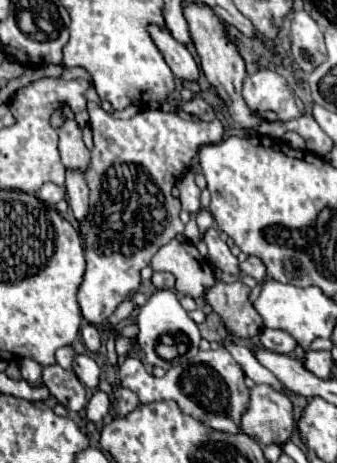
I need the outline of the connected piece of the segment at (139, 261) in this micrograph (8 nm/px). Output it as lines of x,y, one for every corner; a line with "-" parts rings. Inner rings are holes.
88,102
88,114
90,114
90,128
94,134
92,162
88,172
84,174
90,188
90,214
86,222
80,224
80,234
86,244
84,256
88,266
82,288
78,290
78,304
82,316
90,324
108,330
110,314
118,308
118,304
124,298
128,298
138,290
140,270
150,264
150,258
162,244
170,242
176,234
184,230
184,224
180,220
180,200
172,198
172,188
184,176
192,158
198,154
200,146
216,144
222,140
224,126
218,118
212,122
202,122
184,118
180,114
170,114
164,110
144,110
128,120
118,120
112,118
94,102

